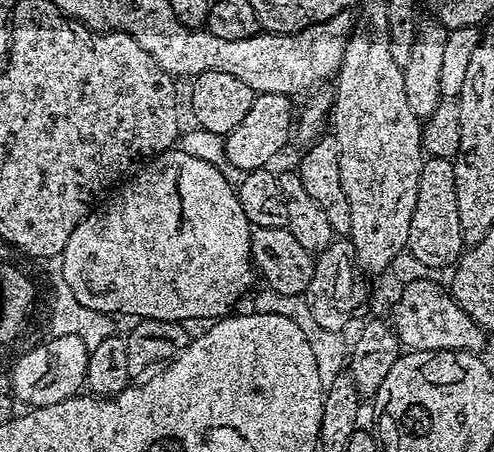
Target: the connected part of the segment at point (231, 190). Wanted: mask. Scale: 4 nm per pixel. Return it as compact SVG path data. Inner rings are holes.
M175 146L166 152L161 152L157 158L149 161L145 166L139 167L125 183L115 187L105 197L105 200L106 204L99 203L80 222L80 226L76 226L76 230L72 230L72 238L68 238L68 246L64 246L61 254L64 281L67 282L68 288L74 293L76 301L80 302L81 306L107 314L123 312L126 316L144 320L176 320L179 322L206 320L205 322L213 322L227 315L233 309L230 307L249 290L250 283L256 280L250 258L252 225L248 222L248 218L244 218L244 210L240 210L235 185L229 184L222 171L216 166L182 152L181 147Z

